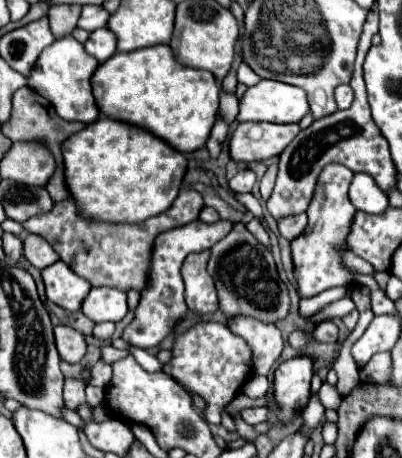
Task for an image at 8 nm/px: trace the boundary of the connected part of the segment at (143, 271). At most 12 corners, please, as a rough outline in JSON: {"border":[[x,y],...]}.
{"border":[[202,196],[140,224],[88,222],[62,200],[22,226],[92,286],[148,282],[156,234],[194,222]]}

